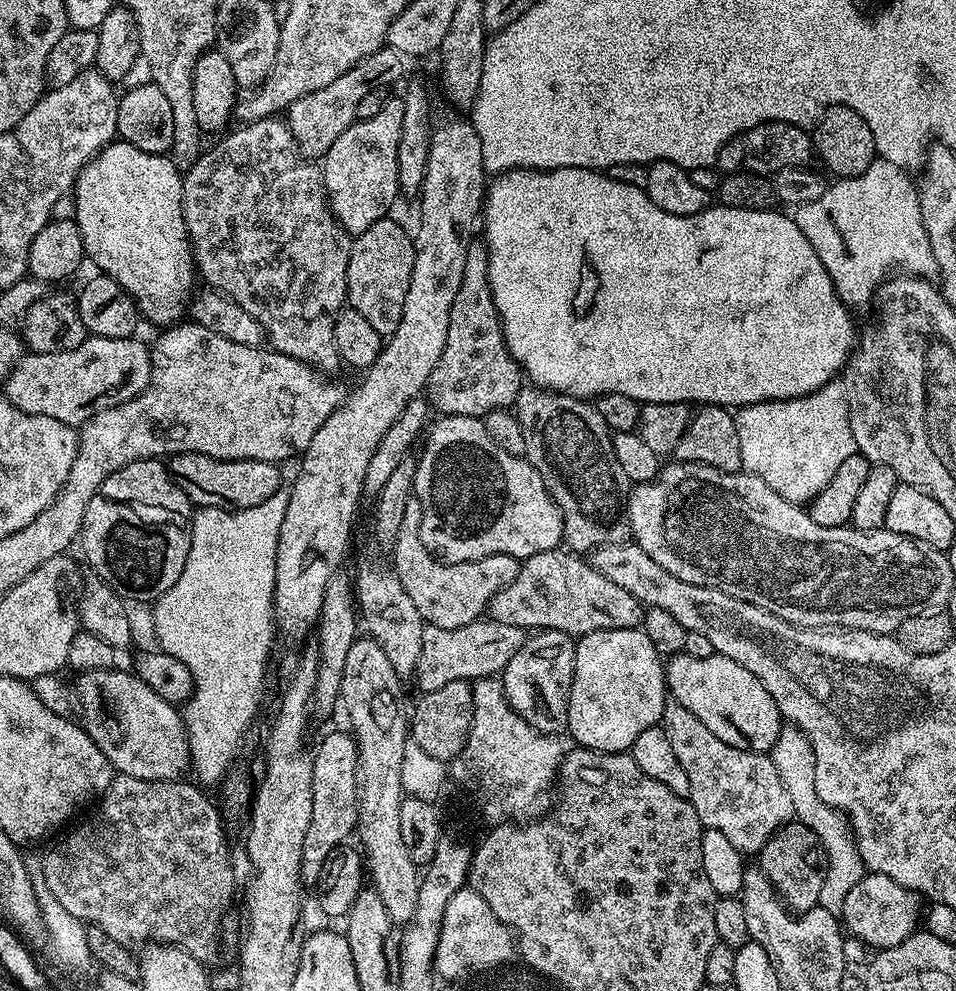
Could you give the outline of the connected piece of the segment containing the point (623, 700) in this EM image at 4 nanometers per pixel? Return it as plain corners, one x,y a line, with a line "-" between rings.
643,627
594,630
576,640
576,661
574,662
574,674
572,675
572,689
568,695
568,726
566,732
567,735
570,734
576,739
575,743
579,747
593,748
596,752
628,752
632,747
632,743
638,738
638,734
642,734
642,730
650,730
659,725
665,703
666,664
658,650
655,649
654,643
645,634

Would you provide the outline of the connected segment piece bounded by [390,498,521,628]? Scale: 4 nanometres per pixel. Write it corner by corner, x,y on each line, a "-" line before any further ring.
419,499
408,500
398,538
390,549
391,567
402,582
406,594
410,594
410,602
414,602
418,614
422,614
425,625
457,628
481,619
489,611
494,594
514,582
521,561
514,556
494,554
481,560
445,564
432,556
430,550
426,550
420,537
420,514

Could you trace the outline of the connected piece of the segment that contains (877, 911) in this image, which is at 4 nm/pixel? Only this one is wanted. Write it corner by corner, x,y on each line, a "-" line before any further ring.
868,872
858,882
858,886
854,886
850,894
846,894
846,902
839,915
842,917
843,927
849,933
852,931
862,943
869,944
872,950
879,950
898,946
898,942
917,931
922,920
920,903
922,900
917,893
906,886
898,886
894,878
886,878
886,874

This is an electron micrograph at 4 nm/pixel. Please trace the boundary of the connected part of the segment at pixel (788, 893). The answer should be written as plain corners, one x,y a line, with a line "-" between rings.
799,822
783,824
760,847
758,859
760,859
759,867
771,882
772,889
791,911
799,914
819,905
824,868
828,865
828,859
818,834
814,834
814,830
810,830
810,826

